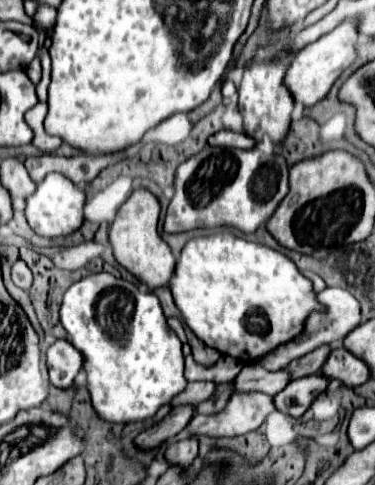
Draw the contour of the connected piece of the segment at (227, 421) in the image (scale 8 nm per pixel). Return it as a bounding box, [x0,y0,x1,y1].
[188,392,274,436]

